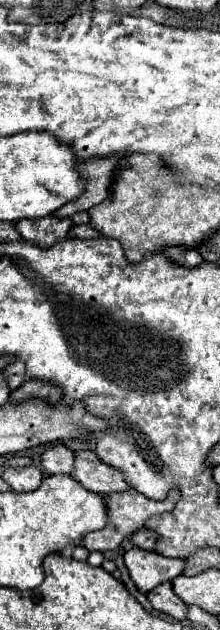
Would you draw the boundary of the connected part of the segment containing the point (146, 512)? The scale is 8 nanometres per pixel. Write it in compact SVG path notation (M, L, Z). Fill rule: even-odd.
M130 488L126 492L112 492L108 496L104 496L106 510L108 510L108 522L106 522L106 526L102 530L88 532L82 538L82 546L88 548L88 550L100 550L100 552L118 548L120 542L126 540L130 534L134 534L134 530L140 530L150 516L156 516L156 514L162 514L162 512L170 512L174 508L174 504L178 502L178 496L180 496L180 492L172 490L164 502L154 502L154 500L148 500L146 496L142 496L140 492L136 492L134 488Z

